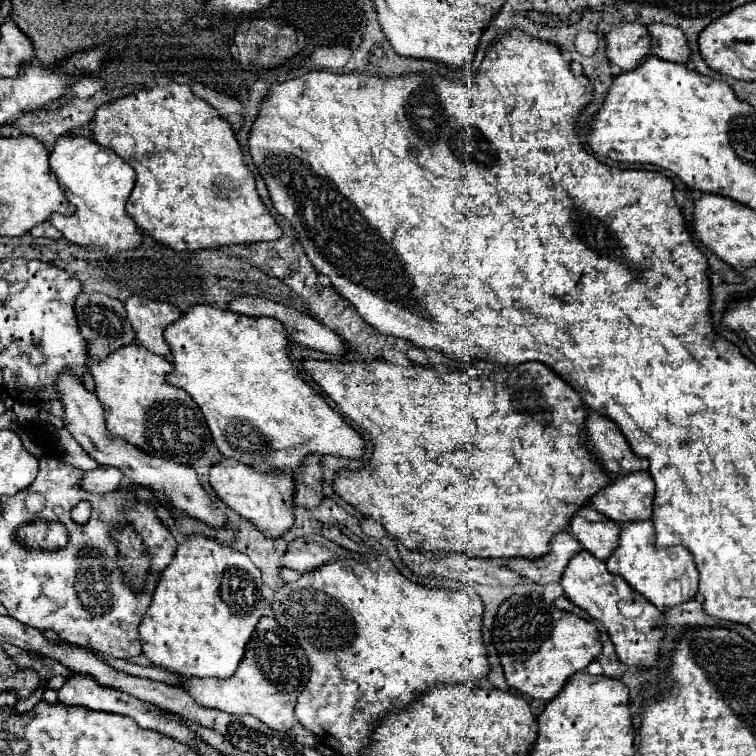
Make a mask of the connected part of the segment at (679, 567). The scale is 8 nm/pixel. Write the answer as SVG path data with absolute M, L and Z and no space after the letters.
M651 521L621 523L619 549L607 559L607 569L621 575L637 593L659 609L675 607L697 595L699 571L691 551L685 547L655 547L655 529Z

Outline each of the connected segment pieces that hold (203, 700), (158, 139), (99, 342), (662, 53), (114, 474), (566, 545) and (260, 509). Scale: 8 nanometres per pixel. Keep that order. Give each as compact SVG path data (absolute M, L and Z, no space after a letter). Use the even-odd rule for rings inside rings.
M261 617L251 641L247 643L245 657L233 677L229 679L191 677L185 679L183 689L191 693L199 705L213 707L233 715L243 713L253 715L275 731L293 731L303 745L313 747L317 737L311 731L307 731L293 713L297 695L305 689L309 675L311 675L309 661L303 649L297 647L297 637L287 629L283 629L279 623L275 623L275 617Z
M173 82L167 87L143 89L137 97L105 103L97 109L93 121L93 139L113 149L135 169L137 183L127 201L127 213L159 243L167 243L167 247L181 253L197 253L203 249L221 249L227 245L273 241L281 237L281 227L257 193L255 175L243 161L243 151L231 123L205 99L197 97L188 84Z
M81 293L75 301L75 315L79 321L81 335L87 341L89 355L97 361L103 361L103 357L109 357L115 349L121 349L121 345L135 343L135 331L127 319L125 307L119 299L111 299L103 293Z
M653 23L647 27L651 41L653 41L653 53L671 63L687 63L691 57L691 47L683 35L681 29L663 25L663 23Z
M101 465L93 471L87 471L83 475L83 481L79 481L79 485L83 485L83 489L87 489L89 493L111 493L121 487L121 481L123 473L119 469Z
M567 529L563 533L557 533L551 539L547 555L533 559L533 561L529 561L529 559L505 559L505 561L499 561L499 563L505 563L509 569L517 571L521 577L531 579L533 583L547 585L547 583L559 581L563 577L567 563L581 549L583 549L583 545L579 545L579 541Z
M223 459L215 467L211 467L211 487L217 493L219 499L223 499L225 505L229 505L233 511L241 513L251 525L255 525L259 531L263 531L265 537L281 537L293 527L293 497L295 497L295 481L287 473L257 473L255 469L235 461L235 459Z

